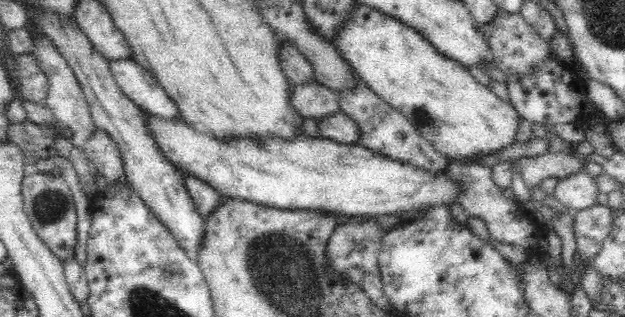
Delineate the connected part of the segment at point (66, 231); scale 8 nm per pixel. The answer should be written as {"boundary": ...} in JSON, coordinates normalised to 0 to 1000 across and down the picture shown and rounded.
{"boundary":[[[91,539],[72,549],[58,543],[35,568],[34,596],[40,675],[67,763],[98,830],[120,814],[123,666],[109,577]]]}

